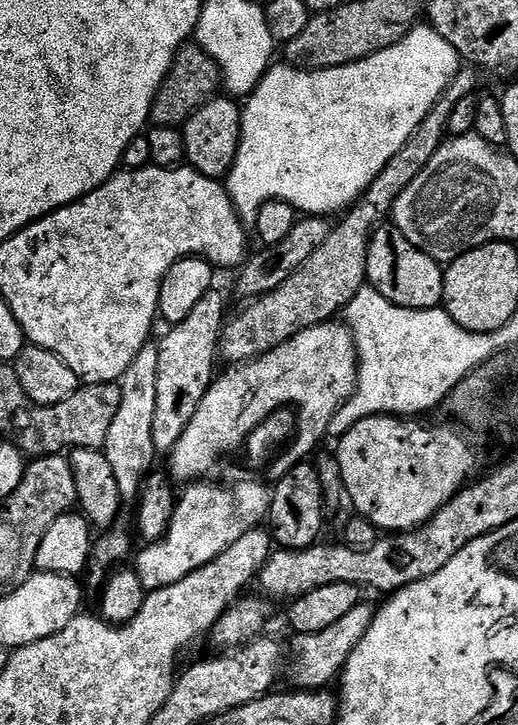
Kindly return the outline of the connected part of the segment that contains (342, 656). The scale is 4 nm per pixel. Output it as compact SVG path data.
M361 602L358 606L354 606L354 610L346 613L339 622L334 622L334 626L329 626L326 630L318 630L318 634L296 636L293 639L292 652L290 648L290 663L286 668L286 676L296 683L293 685L300 690L327 689L331 685L328 683L331 680L333 683L344 671L350 654L354 654L354 646L362 642L373 615L373 605Z

